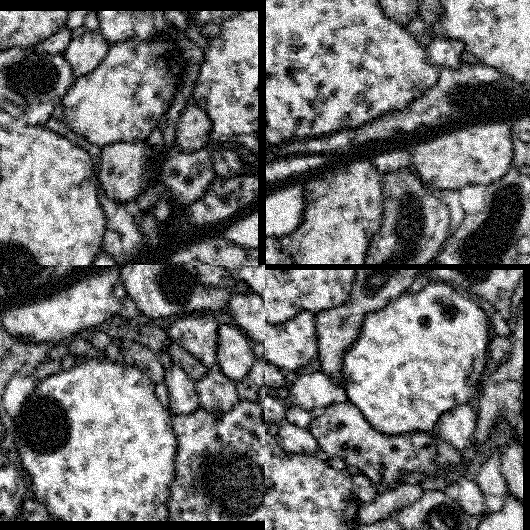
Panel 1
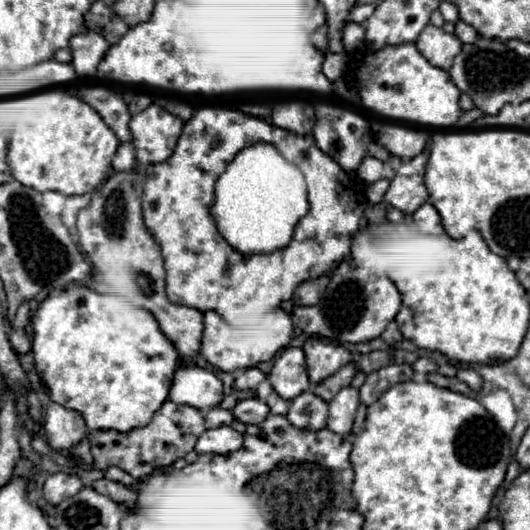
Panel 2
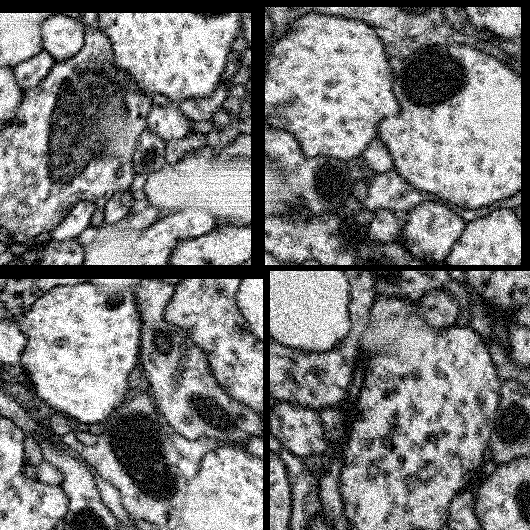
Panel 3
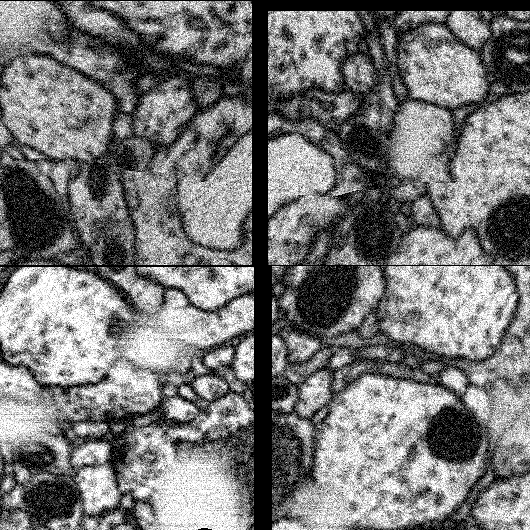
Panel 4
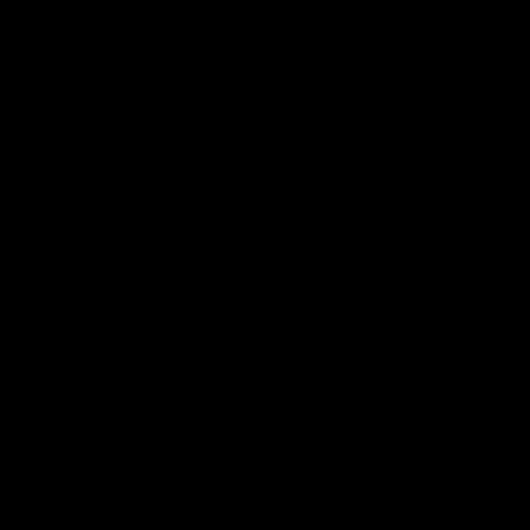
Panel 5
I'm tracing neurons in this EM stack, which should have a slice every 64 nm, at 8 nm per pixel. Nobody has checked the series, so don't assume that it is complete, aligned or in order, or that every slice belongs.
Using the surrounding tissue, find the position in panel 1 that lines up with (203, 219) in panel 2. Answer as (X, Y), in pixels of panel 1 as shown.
(320, 211)

